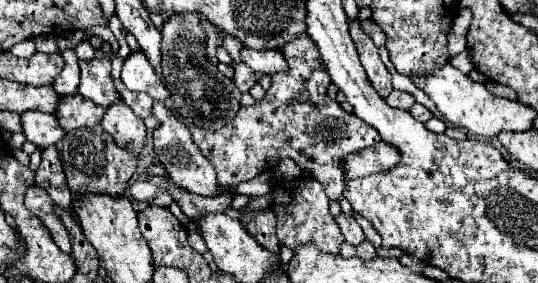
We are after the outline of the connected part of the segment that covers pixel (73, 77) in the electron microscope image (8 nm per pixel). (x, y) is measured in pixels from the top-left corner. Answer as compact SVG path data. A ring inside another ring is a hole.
M63 50L65 68L53 82L59 94L77 94L77 80L79 80L79 58L75 50Z

